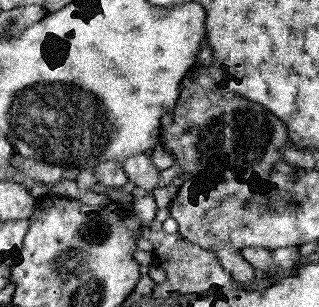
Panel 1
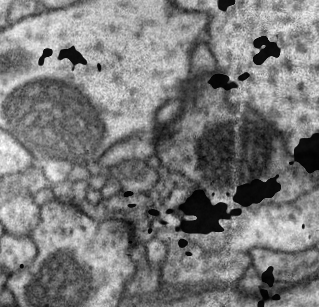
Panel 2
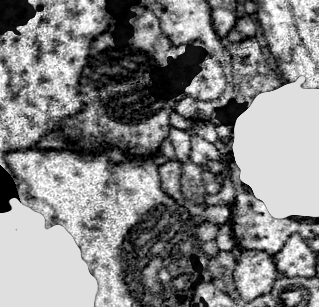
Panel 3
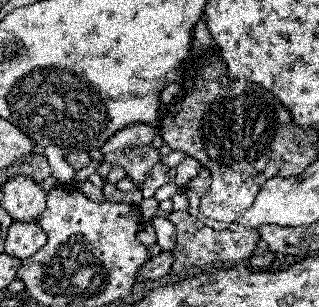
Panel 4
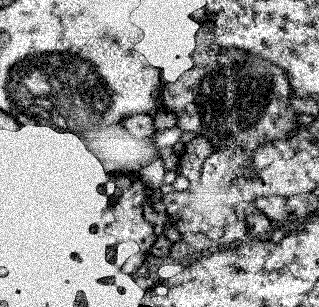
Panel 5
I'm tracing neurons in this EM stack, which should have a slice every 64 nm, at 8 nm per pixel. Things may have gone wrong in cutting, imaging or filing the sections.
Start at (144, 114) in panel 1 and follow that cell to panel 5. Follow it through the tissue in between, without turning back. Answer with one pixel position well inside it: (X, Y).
(102, 32)

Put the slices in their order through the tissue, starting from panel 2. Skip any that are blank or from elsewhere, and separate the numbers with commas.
2, 4, 3, 5, 1

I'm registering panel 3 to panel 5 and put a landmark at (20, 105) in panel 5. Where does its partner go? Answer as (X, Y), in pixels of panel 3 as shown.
(180, 289)

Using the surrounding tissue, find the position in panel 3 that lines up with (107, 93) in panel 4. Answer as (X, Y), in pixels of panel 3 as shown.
(135, 221)

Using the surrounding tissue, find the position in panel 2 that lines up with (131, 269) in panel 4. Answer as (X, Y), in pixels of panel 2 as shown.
(119, 285)

